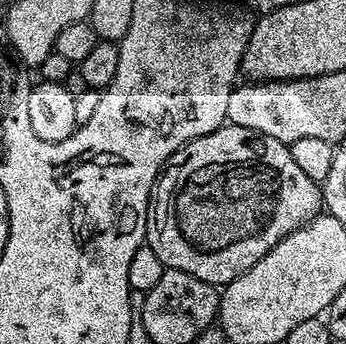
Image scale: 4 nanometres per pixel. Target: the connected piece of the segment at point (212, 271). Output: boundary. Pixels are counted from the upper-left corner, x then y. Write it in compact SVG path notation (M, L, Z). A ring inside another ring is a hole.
M228 123L214 129L214 133L190 141L168 158L154 188L146 245L158 253L158 261L162 261L165 268L182 269L182 273L190 273L207 283L223 285L246 273L246 269L266 257L278 241L321 211L321 184L306 177L306 173L294 165L289 144L266 137L266 133Z

